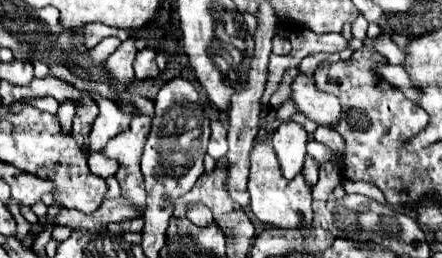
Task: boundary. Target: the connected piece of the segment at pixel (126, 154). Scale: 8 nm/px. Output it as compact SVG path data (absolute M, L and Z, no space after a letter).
M135 118L129 130L113 136L109 144L103 148L105 156L115 158L119 162L119 170L115 178L121 184L121 196L141 208L145 206L147 192L139 170L139 158L141 158L149 128L151 128L151 122L147 118Z

